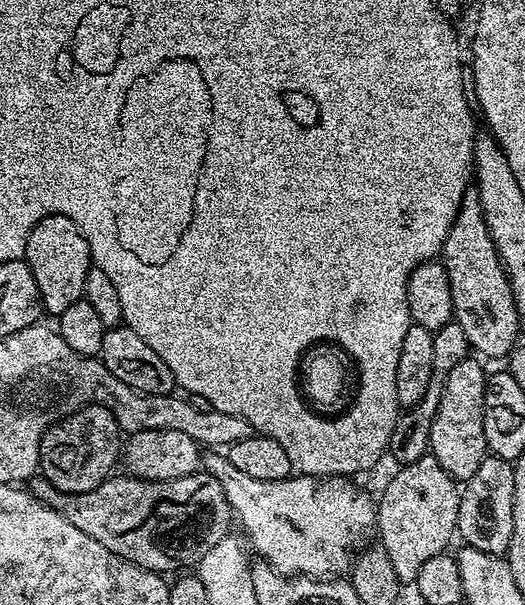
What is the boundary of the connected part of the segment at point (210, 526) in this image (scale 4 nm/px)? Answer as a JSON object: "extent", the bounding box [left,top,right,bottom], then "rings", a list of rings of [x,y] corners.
{"extent":[30,473,234,573],"rings":[[[116,473],[102,485],[73,495],[58,490],[49,479],[36,477],[31,480],[30,490],[38,501],[62,513],[70,525],[82,529],[86,537],[106,545],[112,555],[157,573],[195,568],[218,541],[229,538],[232,523],[234,527],[230,501],[222,485],[207,473],[181,479],[138,479]]]}

